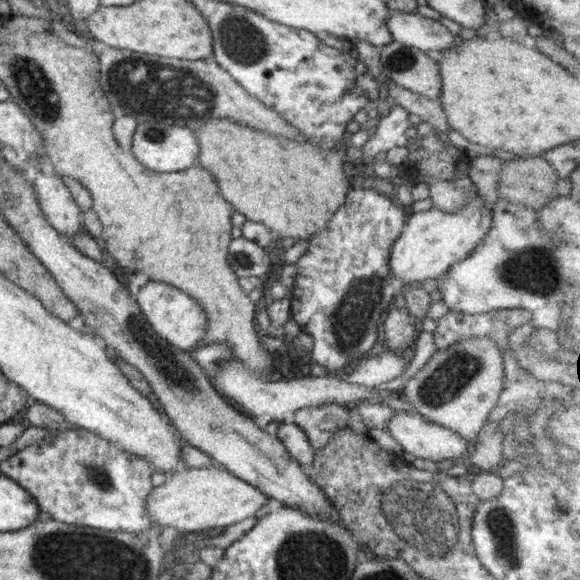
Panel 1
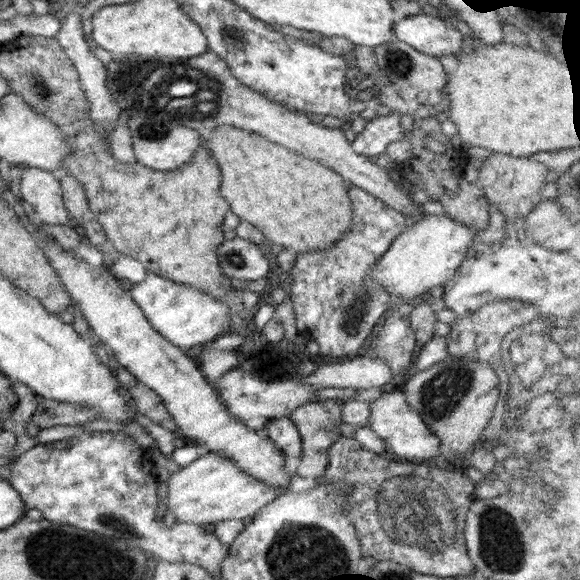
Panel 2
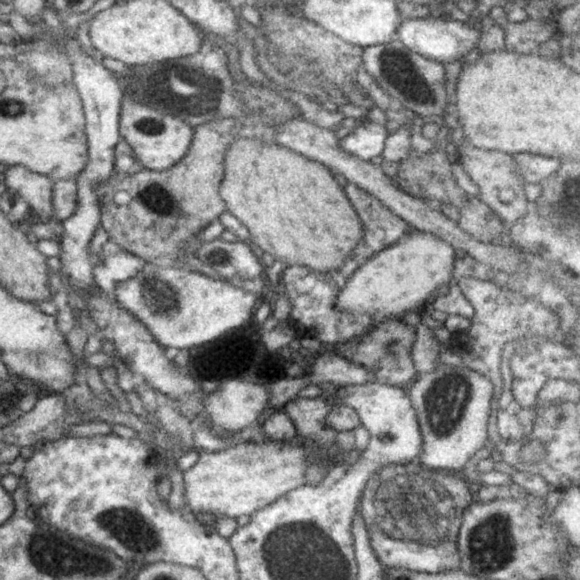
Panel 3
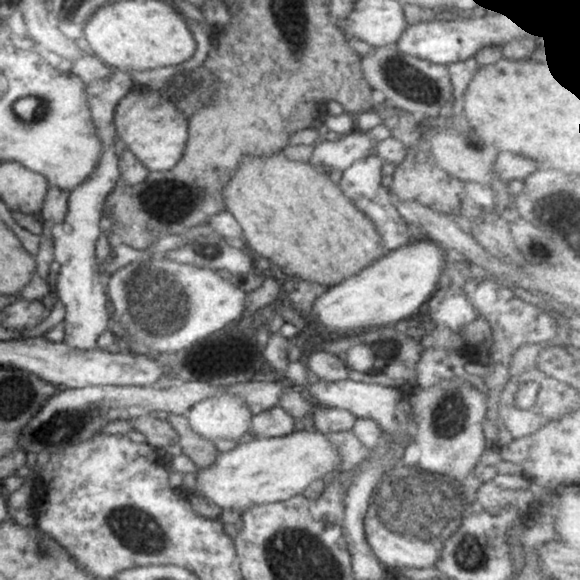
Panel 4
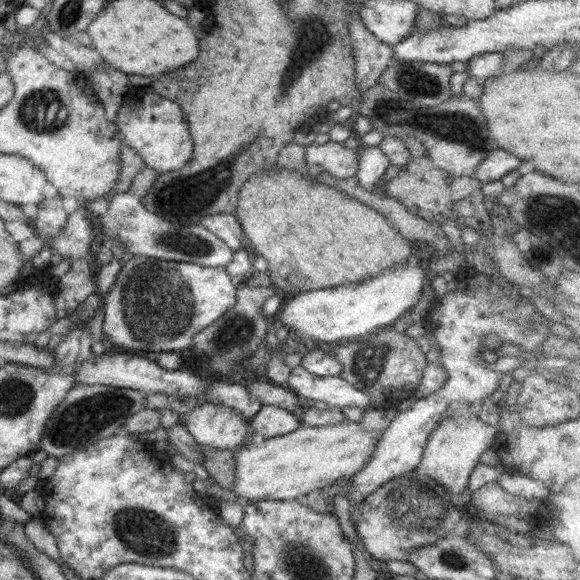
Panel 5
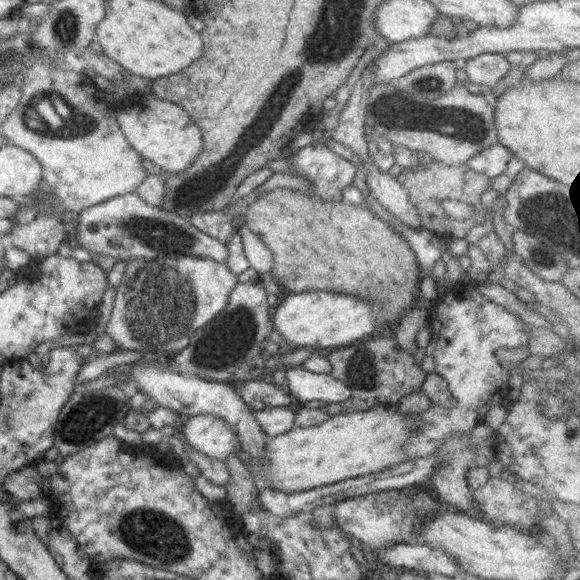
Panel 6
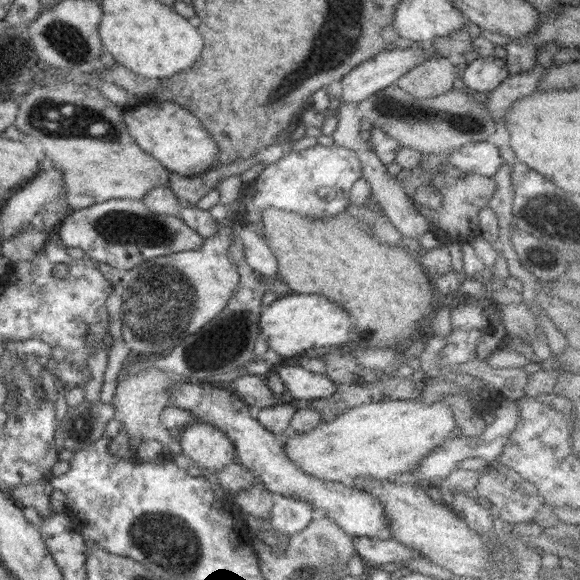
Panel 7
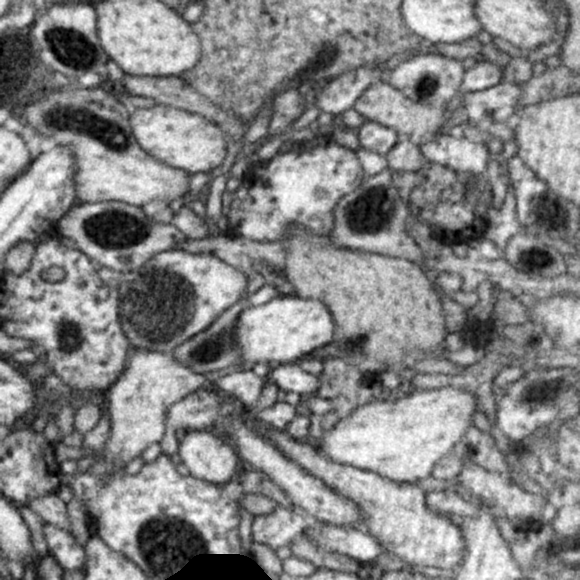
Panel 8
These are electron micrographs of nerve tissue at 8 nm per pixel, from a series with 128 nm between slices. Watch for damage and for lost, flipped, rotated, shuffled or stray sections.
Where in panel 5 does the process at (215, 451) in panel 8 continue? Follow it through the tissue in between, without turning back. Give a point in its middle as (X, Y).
(212, 425)

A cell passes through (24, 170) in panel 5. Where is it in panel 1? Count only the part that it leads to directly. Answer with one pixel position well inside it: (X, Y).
(59, 208)

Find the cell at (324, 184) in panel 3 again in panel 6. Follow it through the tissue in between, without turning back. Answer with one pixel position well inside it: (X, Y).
(338, 247)

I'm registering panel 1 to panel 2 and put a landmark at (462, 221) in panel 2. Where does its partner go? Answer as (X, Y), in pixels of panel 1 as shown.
(462, 221)

